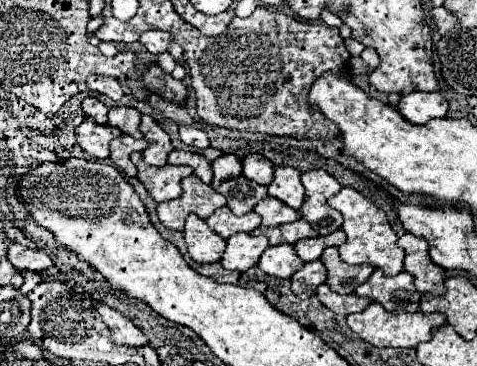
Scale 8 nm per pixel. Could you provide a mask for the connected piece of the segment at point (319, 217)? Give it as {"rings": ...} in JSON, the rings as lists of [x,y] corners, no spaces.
{"rings":[[[312,169],[302,173],[302,183],[306,197],[302,203],[302,217],[320,233],[328,235],[342,225],[342,215],[336,209],[328,207],[328,197],[336,195],[342,185],[324,169]]]}

